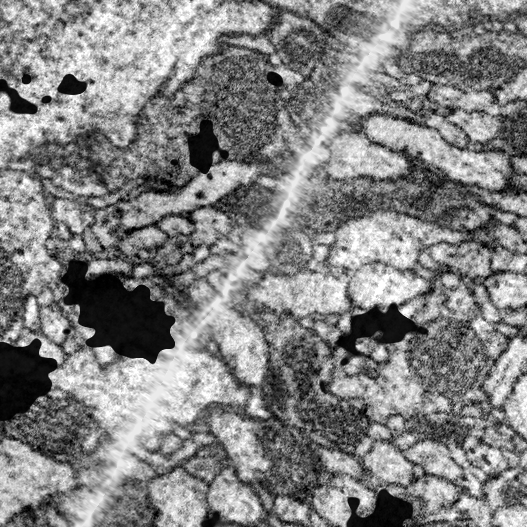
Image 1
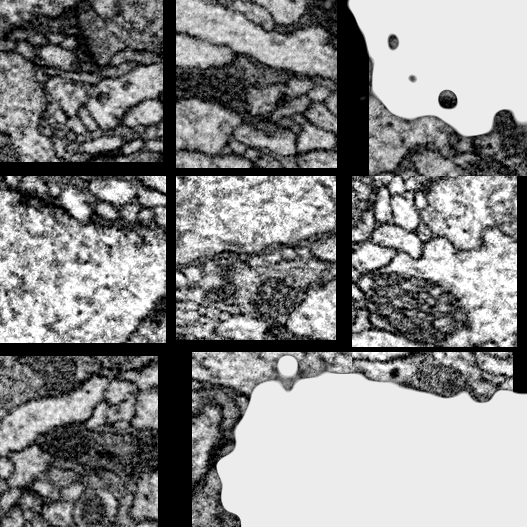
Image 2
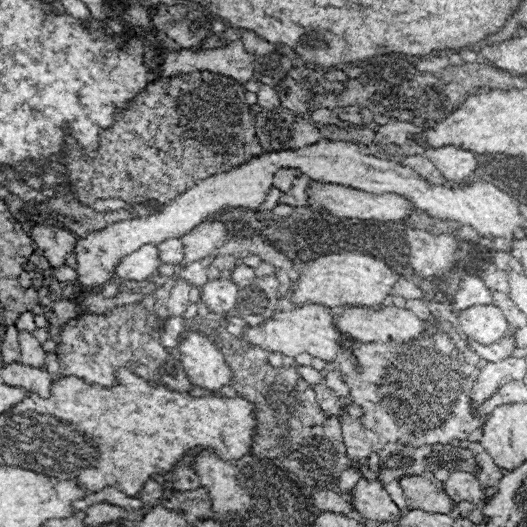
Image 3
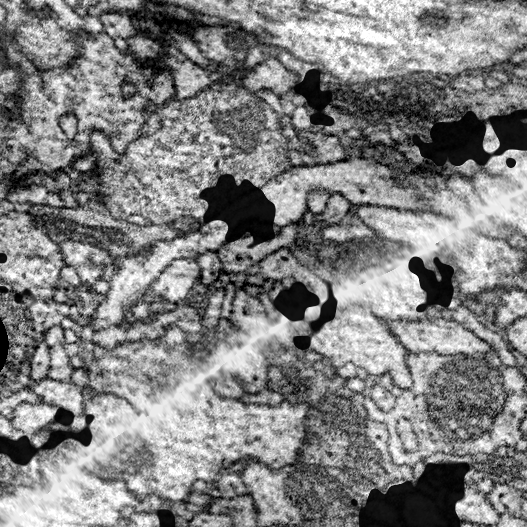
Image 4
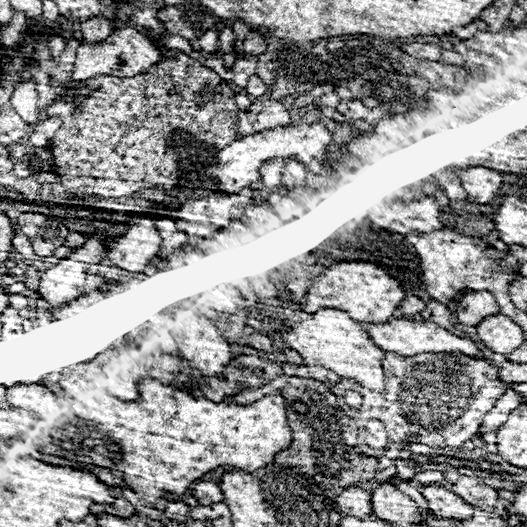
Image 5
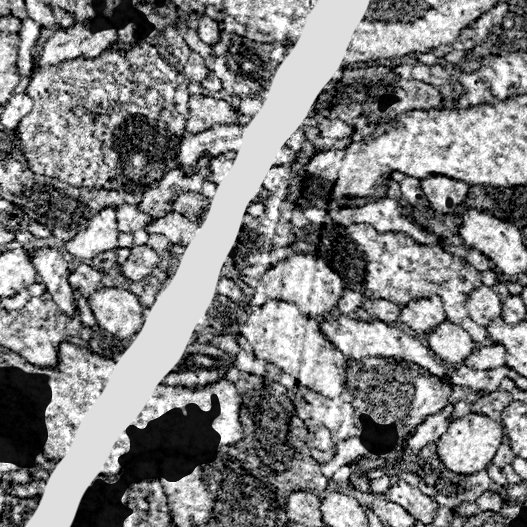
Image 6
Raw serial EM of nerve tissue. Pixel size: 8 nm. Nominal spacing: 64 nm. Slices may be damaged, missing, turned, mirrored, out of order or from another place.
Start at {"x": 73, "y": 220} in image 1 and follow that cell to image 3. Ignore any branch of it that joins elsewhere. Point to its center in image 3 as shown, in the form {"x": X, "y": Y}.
{"x": 57, "y": 243}

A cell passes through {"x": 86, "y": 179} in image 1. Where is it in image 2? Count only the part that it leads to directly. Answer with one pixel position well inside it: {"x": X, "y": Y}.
{"x": 56, "y": 56}

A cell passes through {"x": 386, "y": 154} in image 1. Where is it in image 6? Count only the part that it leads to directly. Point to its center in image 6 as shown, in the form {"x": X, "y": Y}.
{"x": 387, "y": 216}

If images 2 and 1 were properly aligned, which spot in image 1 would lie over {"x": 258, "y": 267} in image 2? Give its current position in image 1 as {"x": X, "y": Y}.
{"x": 462, "y": 37}

